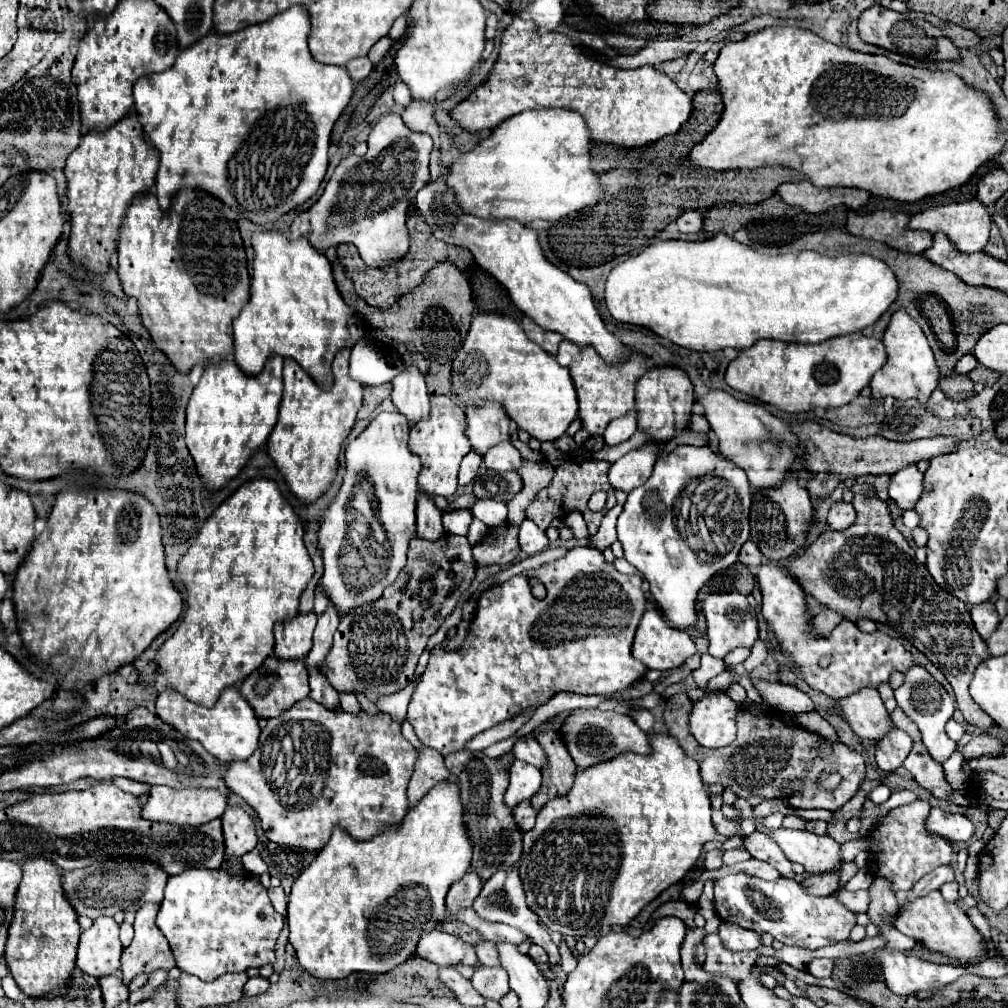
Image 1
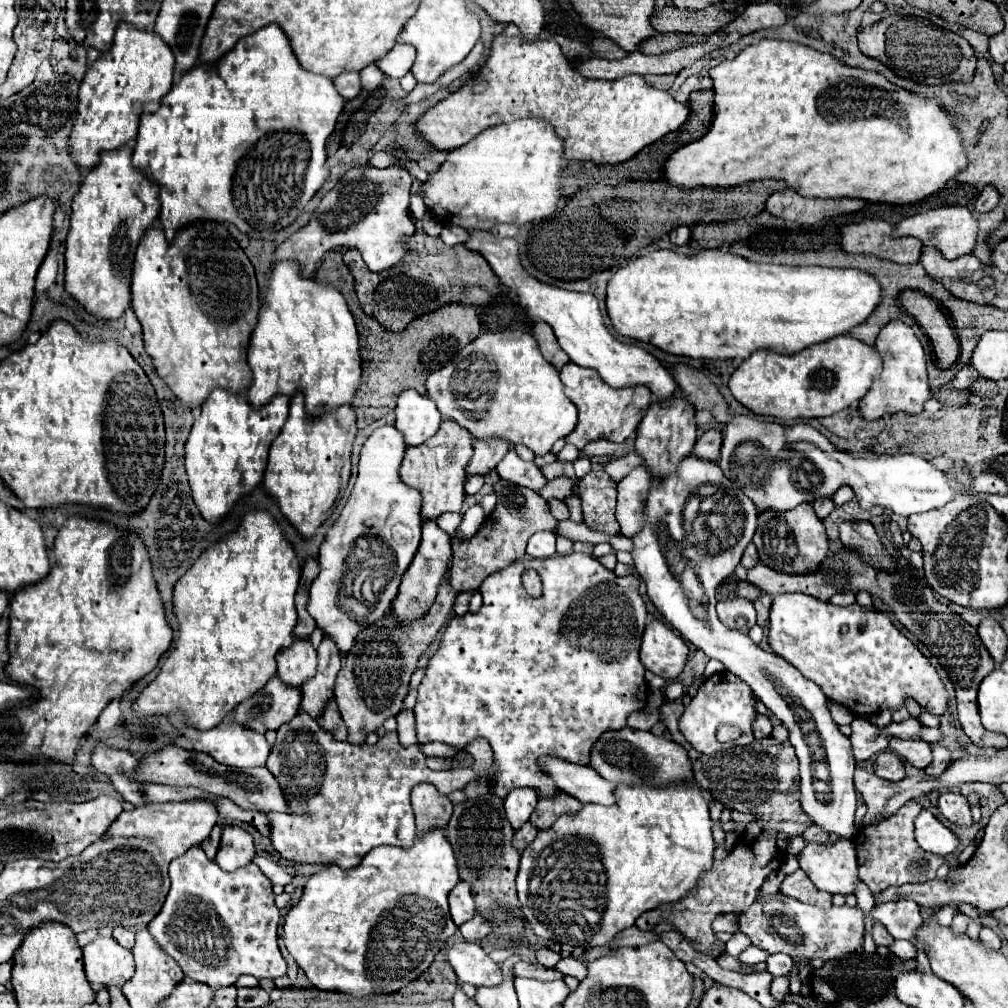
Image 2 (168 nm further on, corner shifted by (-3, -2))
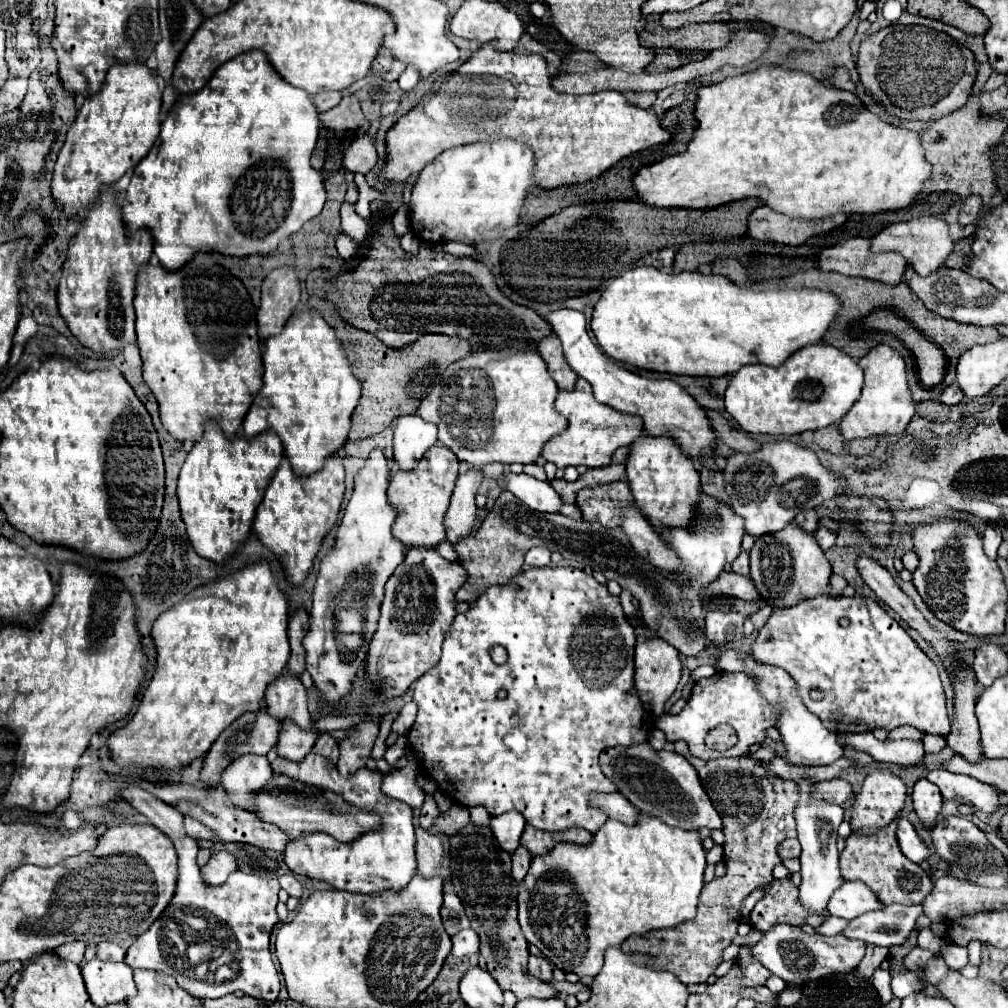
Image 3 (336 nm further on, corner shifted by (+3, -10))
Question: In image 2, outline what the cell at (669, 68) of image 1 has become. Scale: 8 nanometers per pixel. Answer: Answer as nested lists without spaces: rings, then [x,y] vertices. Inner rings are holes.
[[[663,74],[663,76],[645,76],[645,82],[651,84],[657,90],[669,90],[675,80],[675,74]]]

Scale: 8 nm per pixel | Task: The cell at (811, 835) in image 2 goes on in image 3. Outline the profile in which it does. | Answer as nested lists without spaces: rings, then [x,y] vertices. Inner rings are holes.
[[[783,840],[779,844],[779,854],[781,854],[781,858],[799,858],[801,856],[799,840]]]

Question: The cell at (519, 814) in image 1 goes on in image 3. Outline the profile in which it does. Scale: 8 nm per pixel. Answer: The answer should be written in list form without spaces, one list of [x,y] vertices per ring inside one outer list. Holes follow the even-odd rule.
[[[519,846],[519,848],[513,852],[511,862],[513,862],[513,878],[515,878],[517,882],[521,882],[521,880],[525,878],[527,870],[529,870],[529,864],[531,864],[531,854],[529,854],[529,850],[525,850],[525,848]]]

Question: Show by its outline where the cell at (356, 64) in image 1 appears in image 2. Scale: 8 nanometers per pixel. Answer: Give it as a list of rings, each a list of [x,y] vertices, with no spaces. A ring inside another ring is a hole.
[[[345,72],[341,76],[337,76],[333,80],[337,92],[345,98],[345,100],[353,100],[359,92],[361,92],[361,84],[359,84],[359,74],[357,72]]]

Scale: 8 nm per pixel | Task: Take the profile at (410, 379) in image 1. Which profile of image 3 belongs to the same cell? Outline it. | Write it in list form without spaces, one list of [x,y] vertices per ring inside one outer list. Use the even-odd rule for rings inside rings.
[[[417,414],[399,416],[395,424],[393,456],[401,470],[411,470],[427,452],[429,446],[437,442],[437,426],[421,420]]]

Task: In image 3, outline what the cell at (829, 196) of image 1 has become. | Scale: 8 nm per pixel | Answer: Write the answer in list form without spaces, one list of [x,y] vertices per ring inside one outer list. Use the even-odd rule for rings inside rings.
[[[759,206],[749,216],[749,236],[757,240],[797,246],[811,236],[823,234],[831,228],[841,226],[845,220],[847,220],[845,214],[835,214],[835,216],[817,218],[817,220],[797,220],[781,212],[775,212],[769,206]]]

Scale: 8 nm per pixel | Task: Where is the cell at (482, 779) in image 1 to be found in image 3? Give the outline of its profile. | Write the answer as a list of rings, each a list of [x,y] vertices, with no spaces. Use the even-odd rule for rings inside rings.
[[[469,822],[451,838],[451,884],[455,894],[461,898],[471,928],[481,938],[481,956],[487,962],[487,970],[497,980],[501,990],[511,990],[519,1000],[523,998],[551,998],[557,992],[529,976],[527,958],[529,944],[521,934],[517,922],[517,882],[511,876],[511,854],[505,852],[489,826],[475,826]]]

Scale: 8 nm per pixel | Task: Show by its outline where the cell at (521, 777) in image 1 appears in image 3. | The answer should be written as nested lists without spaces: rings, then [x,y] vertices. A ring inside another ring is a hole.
[[[509,810],[501,816],[491,818],[491,830],[501,848],[505,848],[507,852],[513,852],[519,846],[523,828],[525,828],[525,818],[517,810]]]

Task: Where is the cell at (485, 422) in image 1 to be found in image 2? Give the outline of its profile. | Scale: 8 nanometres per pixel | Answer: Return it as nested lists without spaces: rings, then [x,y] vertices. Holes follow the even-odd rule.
[[[489,440],[489,442],[475,442],[475,454],[471,458],[471,462],[467,464],[465,472],[467,476],[475,476],[475,474],[489,474],[497,464],[499,460],[507,454],[509,450],[509,444],[503,442],[503,440]]]

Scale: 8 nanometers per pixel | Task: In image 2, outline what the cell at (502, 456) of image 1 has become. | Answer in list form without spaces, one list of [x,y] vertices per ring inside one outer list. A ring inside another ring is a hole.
[[[511,448],[505,458],[497,464],[497,472],[503,480],[507,482],[513,482],[517,486],[525,486],[525,488],[531,488],[535,492],[539,492],[545,484],[547,484],[547,478],[543,476],[541,468],[537,468],[533,462],[525,462],[517,456],[517,452]]]

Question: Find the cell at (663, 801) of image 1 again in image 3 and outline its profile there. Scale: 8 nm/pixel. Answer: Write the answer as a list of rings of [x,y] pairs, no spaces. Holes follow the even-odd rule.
[[[639,814],[637,822],[633,826],[627,826],[623,822],[617,822],[617,820],[607,820],[595,834],[593,834],[593,840],[585,846],[579,846],[579,844],[557,844],[557,848],[553,848],[553,852],[547,852],[545,856],[535,856],[531,860],[531,868],[525,876],[525,880],[519,884],[519,896],[517,896],[517,904],[519,904],[519,924],[521,924],[521,930],[523,930],[523,936],[527,938],[529,944],[535,944],[543,956],[559,970],[563,972],[575,972],[579,976],[597,976],[601,966],[603,966],[603,954],[607,948],[611,946],[619,946],[625,938],[633,936],[633,934],[645,934],[649,930],[655,930],[655,928],[673,928],[681,922],[687,922],[695,916],[695,908],[697,908],[697,900],[699,900],[699,894],[701,894],[701,888],[703,888],[703,872],[705,872],[705,850],[703,850],[703,842],[701,842],[701,836],[699,832],[693,832],[693,830],[683,830],[683,828],[673,828],[673,826],[667,826],[663,820],[657,820],[655,816],[649,816],[649,814]],[[555,866],[575,866],[575,884],[565,878],[565,874],[561,870],[557,870]]]

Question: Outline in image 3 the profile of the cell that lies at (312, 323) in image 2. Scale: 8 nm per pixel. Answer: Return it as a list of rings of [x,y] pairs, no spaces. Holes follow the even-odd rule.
[[[315,308],[293,312],[281,334],[263,340],[263,370],[263,388],[243,420],[243,432],[245,436],[255,436],[265,428],[273,428],[285,446],[285,454],[293,464],[295,474],[309,476],[321,468],[329,454],[343,448],[351,424],[351,412],[361,396],[361,382],[351,372],[349,358],[345,356],[341,340],[335,336],[335,328],[329,326]]]

